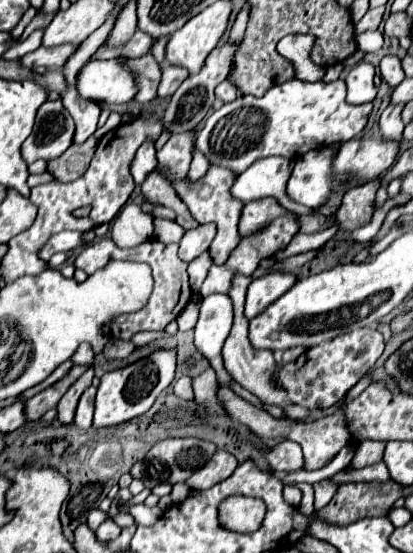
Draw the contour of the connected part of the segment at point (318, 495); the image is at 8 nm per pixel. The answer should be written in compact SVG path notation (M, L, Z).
M327 479L327 481L319 481L319 483L315 483L313 489L314 508L320 510L331 501L331 497L333 497L335 491L337 491L337 485L335 485L331 479Z

